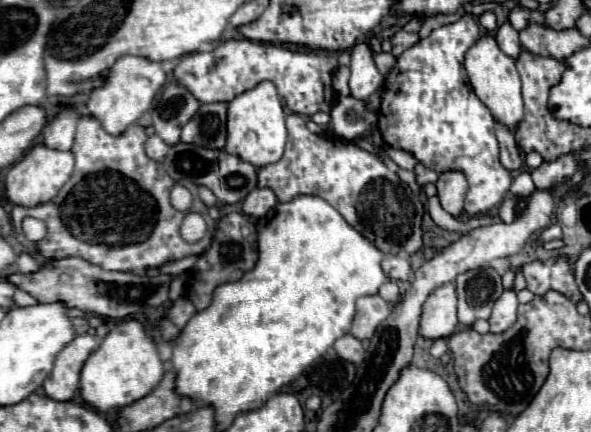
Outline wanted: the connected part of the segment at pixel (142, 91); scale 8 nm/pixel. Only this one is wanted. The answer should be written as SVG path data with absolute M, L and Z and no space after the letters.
M136 55L118 57L118 61L108 69L104 83L90 91L90 99L86 107L100 121L106 133L118 135L118 133L124 133L126 127L130 127L142 113L150 109L154 95L165 84L166 61L150 61L146 57L136 57Z

